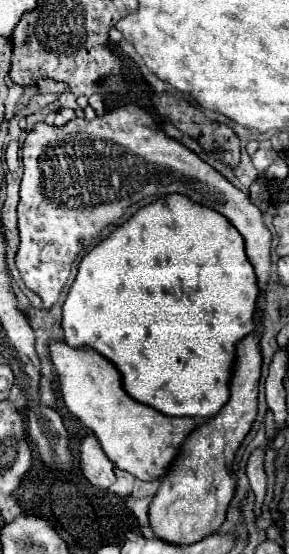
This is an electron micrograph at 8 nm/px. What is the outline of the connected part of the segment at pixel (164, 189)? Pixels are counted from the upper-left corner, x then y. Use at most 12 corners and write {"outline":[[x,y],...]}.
{"outline":[[138,105],[24,147],[16,267],[48,311],[126,207],[184,193],[244,237],[260,209]]}

